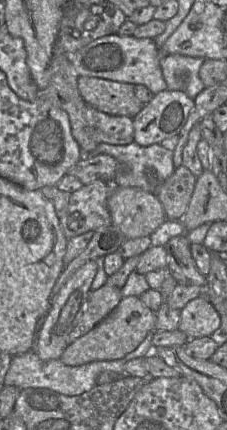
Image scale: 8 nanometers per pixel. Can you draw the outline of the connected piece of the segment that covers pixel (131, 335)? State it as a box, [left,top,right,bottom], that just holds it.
[60,296,156,366]

